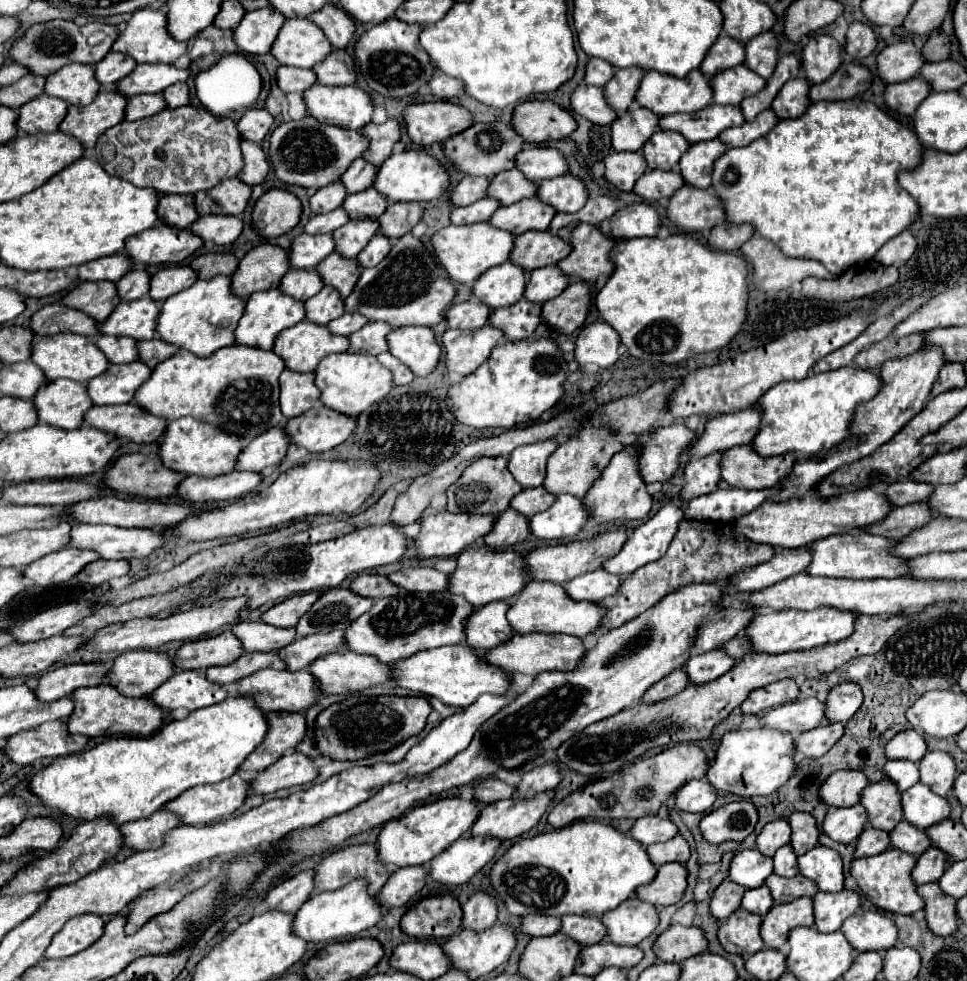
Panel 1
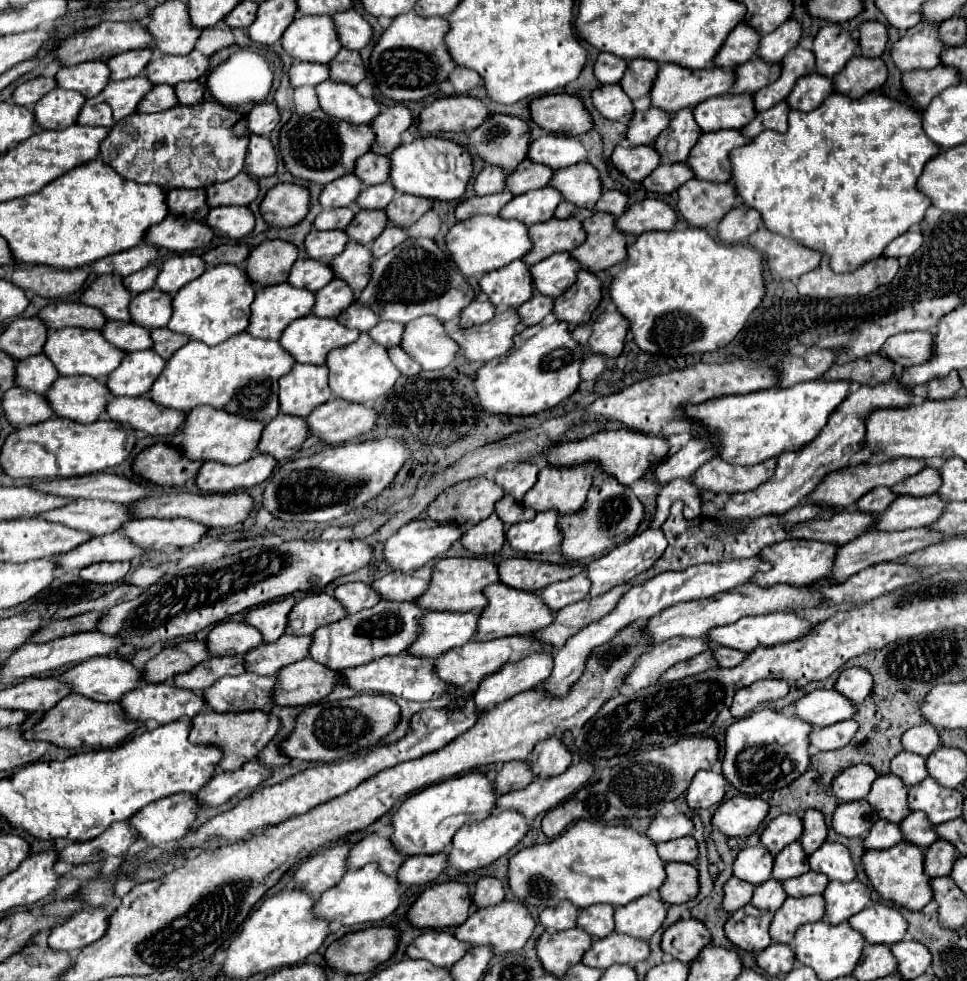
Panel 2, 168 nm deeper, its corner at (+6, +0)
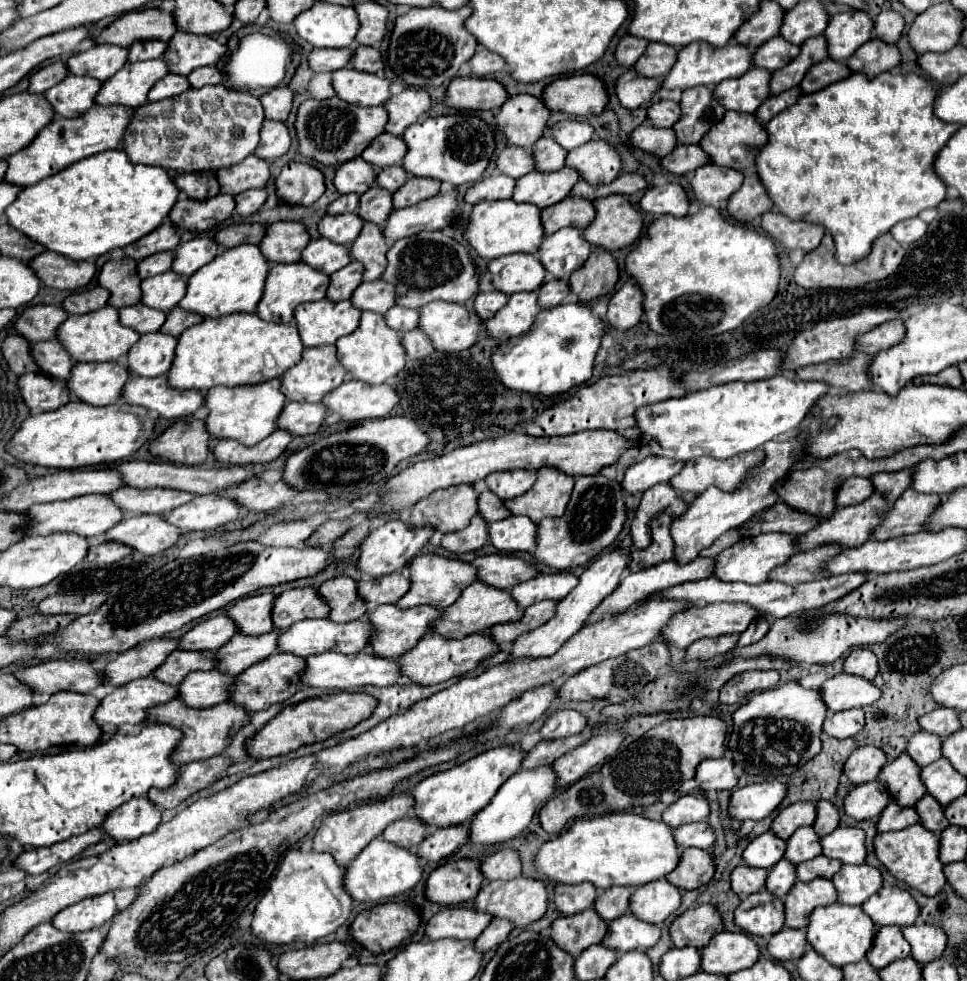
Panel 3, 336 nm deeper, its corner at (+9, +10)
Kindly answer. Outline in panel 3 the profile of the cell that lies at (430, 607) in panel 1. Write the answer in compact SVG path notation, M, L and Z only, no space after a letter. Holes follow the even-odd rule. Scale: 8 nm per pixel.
M327 618L321 620L301 620L279 634L277 640L277 652L289 652L299 658L319 654L319 652L341 652L341 654L353 654L367 648L367 640L371 638L371 624L365 618L353 620L349 624L333 624Z

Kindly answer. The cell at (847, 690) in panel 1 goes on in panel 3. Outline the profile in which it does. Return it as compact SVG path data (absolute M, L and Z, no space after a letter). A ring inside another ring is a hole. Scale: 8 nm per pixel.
M855 648L845 660L845 672L873 680L875 674L879 672L877 656L869 648Z

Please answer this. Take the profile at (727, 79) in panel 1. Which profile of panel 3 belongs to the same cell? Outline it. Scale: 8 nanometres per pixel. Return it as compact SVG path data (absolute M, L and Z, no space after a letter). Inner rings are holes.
M775 36L775 38L767 40L761 48L757 48L753 62L755 62L755 66L775 72L775 70L781 70L783 66L787 66L793 58L797 58L799 52L801 52L801 48L797 44L791 44L785 38Z

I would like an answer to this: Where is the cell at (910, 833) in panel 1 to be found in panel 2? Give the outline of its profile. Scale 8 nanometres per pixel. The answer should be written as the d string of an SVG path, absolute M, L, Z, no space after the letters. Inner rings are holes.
M910 812L900 822L900 830L902 830L904 840L918 846L918 848L928 848L932 842L938 840L932 830L932 824L920 812Z

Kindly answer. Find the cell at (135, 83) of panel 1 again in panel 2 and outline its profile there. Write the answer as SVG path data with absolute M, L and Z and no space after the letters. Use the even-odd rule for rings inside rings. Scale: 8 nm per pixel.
M192 50L188 56L162 56L148 62L144 76L152 84L176 86L184 80L198 80L208 70L208 56Z

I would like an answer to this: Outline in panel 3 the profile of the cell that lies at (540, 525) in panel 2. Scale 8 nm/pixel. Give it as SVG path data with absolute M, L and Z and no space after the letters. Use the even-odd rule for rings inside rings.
M509 516L505 520L493 522L489 524L487 532L491 544L503 554L535 550L537 526L527 516Z

